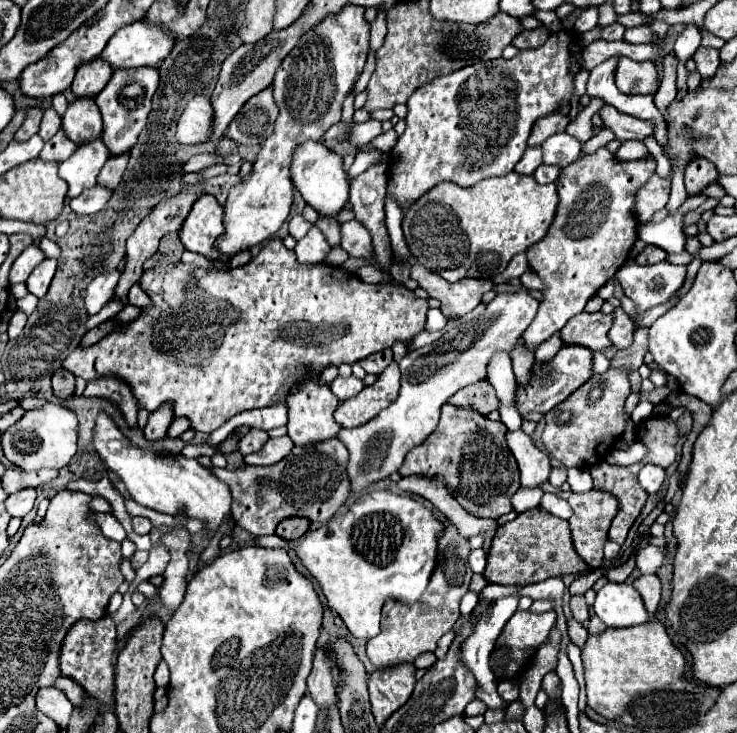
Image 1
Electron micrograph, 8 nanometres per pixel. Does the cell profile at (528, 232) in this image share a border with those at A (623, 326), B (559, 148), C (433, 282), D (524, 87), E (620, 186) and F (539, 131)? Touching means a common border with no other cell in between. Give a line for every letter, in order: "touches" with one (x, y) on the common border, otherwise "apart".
A: apart
B: apart
C: touches (445, 278)
D: touches (458, 185)
E: touches (552, 219)
F: apart

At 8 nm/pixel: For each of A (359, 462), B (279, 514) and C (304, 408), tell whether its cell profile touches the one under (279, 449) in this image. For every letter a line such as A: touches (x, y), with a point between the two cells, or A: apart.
A: apart
B: touches (275, 462)
C: touches (291, 438)

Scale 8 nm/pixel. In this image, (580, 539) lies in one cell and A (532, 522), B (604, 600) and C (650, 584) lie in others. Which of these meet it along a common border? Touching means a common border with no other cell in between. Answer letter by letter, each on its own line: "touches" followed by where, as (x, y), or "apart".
A: touches (573, 547)
B: apart
C: apart

